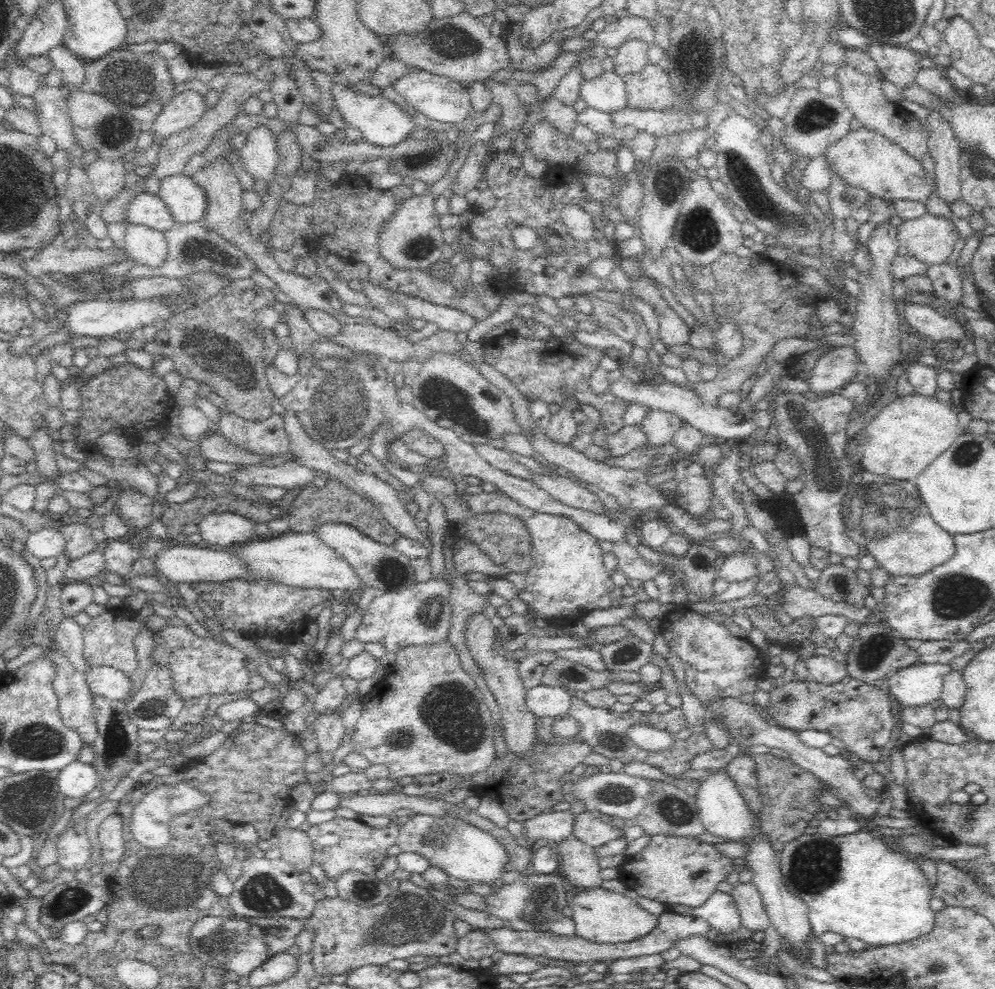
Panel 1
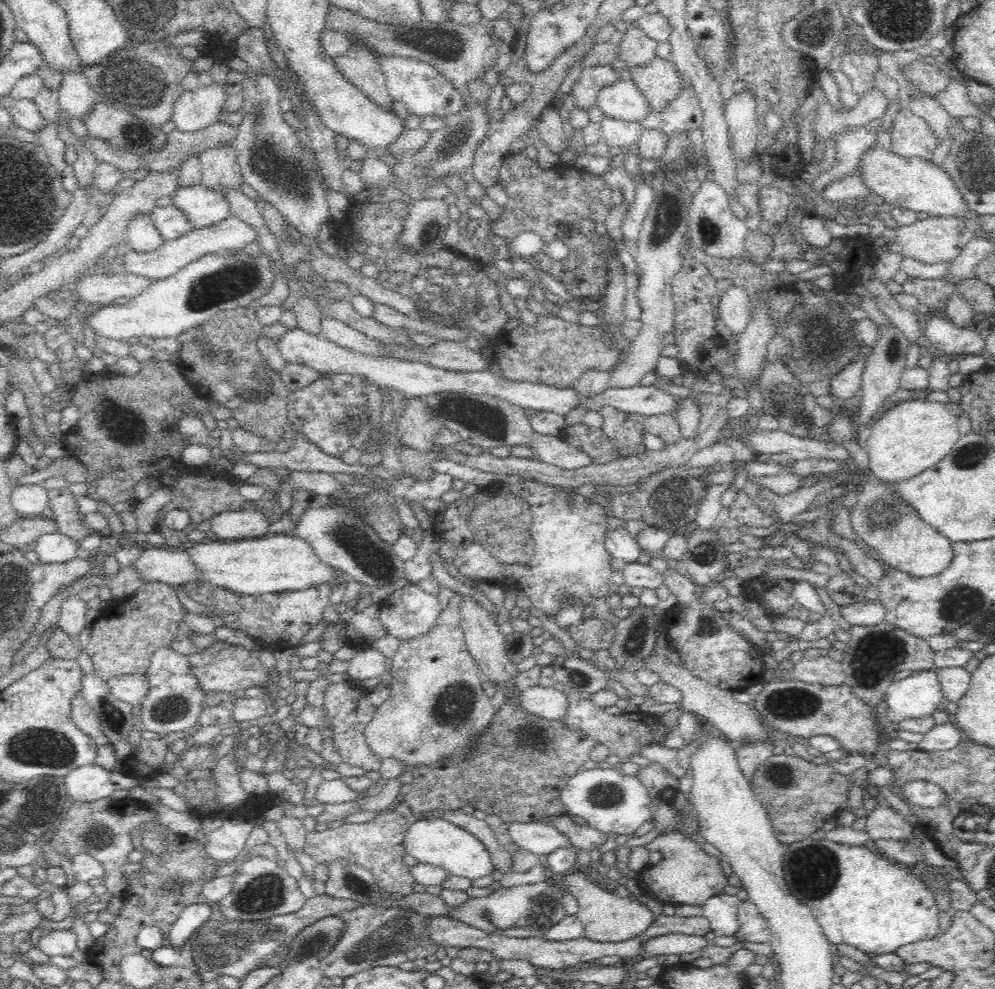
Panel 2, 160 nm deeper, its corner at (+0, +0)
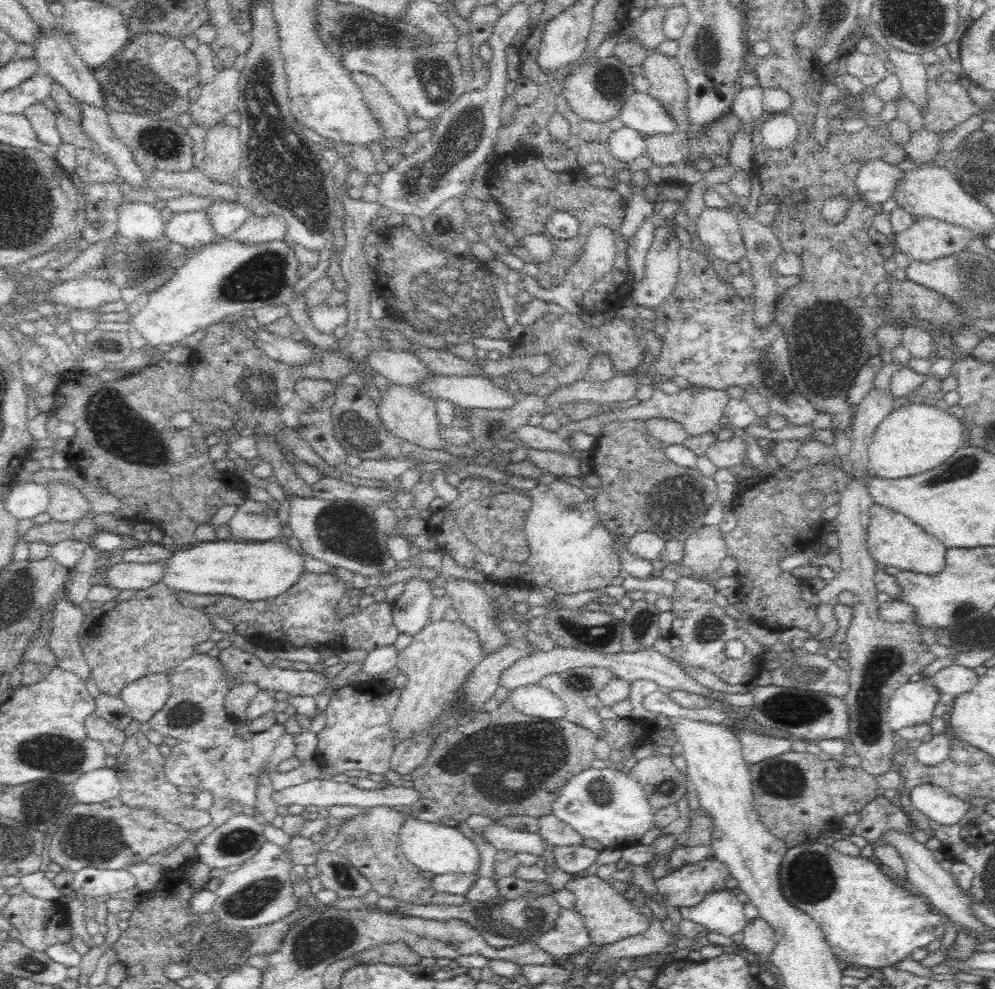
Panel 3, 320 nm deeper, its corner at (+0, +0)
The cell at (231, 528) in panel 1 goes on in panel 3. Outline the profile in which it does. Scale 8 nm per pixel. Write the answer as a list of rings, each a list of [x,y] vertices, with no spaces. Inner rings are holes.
[[[246,498],[228,524],[233,540],[263,543],[281,539],[280,519],[268,502]]]

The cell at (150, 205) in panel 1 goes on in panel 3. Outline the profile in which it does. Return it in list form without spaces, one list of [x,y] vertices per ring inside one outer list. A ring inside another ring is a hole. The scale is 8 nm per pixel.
[[[204,210],[174,214],[172,220],[165,224],[164,233],[172,242],[188,249],[213,245],[219,238]]]

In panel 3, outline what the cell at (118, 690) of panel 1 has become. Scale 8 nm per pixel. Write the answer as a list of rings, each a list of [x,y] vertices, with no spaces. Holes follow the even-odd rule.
[[[166,673],[150,674],[122,690],[121,699],[138,722],[149,720],[172,698],[172,681]]]

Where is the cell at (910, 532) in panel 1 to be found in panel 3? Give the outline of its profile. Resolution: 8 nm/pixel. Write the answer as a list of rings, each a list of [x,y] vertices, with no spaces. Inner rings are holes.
[[[874,503],[869,510],[866,549],[872,560],[884,566],[895,566],[901,571],[934,575],[945,565],[946,547],[936,537],[914,524],[910,517]]]

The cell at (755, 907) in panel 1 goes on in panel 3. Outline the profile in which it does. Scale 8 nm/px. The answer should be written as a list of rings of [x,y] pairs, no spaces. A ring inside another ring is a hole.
[[[758,917],[744,927],[742,947],[748,948],[750,954],[765,960],[775,949],[777,938],[774,929],[763,918]]]

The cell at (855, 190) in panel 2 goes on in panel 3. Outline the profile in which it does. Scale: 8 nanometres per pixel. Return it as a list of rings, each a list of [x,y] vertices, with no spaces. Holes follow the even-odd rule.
[[[872,160],[862,166],[856,187],[869,206],[894,200],[898,188],[906,178],[905,168],[894,168],[882,160]]]

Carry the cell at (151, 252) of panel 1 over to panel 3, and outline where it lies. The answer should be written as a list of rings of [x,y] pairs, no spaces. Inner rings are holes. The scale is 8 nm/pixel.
[[[123,202],[117,217],[117,232],[122,234],[123,244],[134,246],[136,238],[158,238],[162,234],[161,212],[152,204]]]

